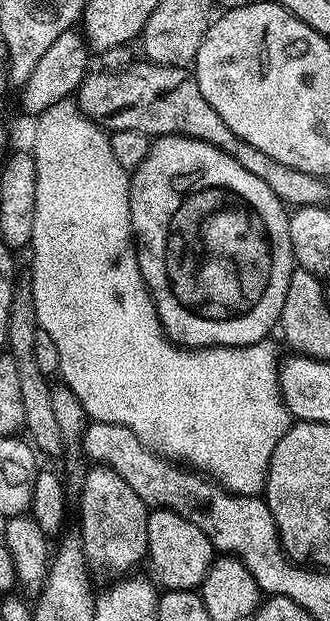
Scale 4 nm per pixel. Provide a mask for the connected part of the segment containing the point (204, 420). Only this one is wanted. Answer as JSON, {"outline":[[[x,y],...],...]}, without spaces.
{"outline":[[[74,102],[57,103],[50,111],[43,111],[36,116],[37,128],[33,131],[33,147],[31,154],[35,161],[35,225],[31,244],[32,296],[35,297],[35,313],[40,330],[55,341],[55,349],[59,353],[57,371],[61,375],[60,382],[79,397],[86,416],[99,423],[123,425],[135,433],[135,437],[149,450],[154,451],[162,459],[168,459],[178,465],[184,465],[206,477],[212,476],[220,486],[239,495],[257,495],[262,490],[269,472],[271,453],[275,453],[275,445],[287,433],[291,425],[291,416],[285,408],[285,400],[281,398],[281,377],[279,374],[279,358],[277,347],[273,341],[262,341],[243,345],[242,347],[182,347],[173,342],[165,330],[161,328],[161,318],[157,315],[157,307],[149,287],[141,275],[137,264],[137,248],[129,208],[130,172],[124,171],[115,161],[115,153],[111,153],[109,135],[96,123],[90,122],[82,115]]]}

